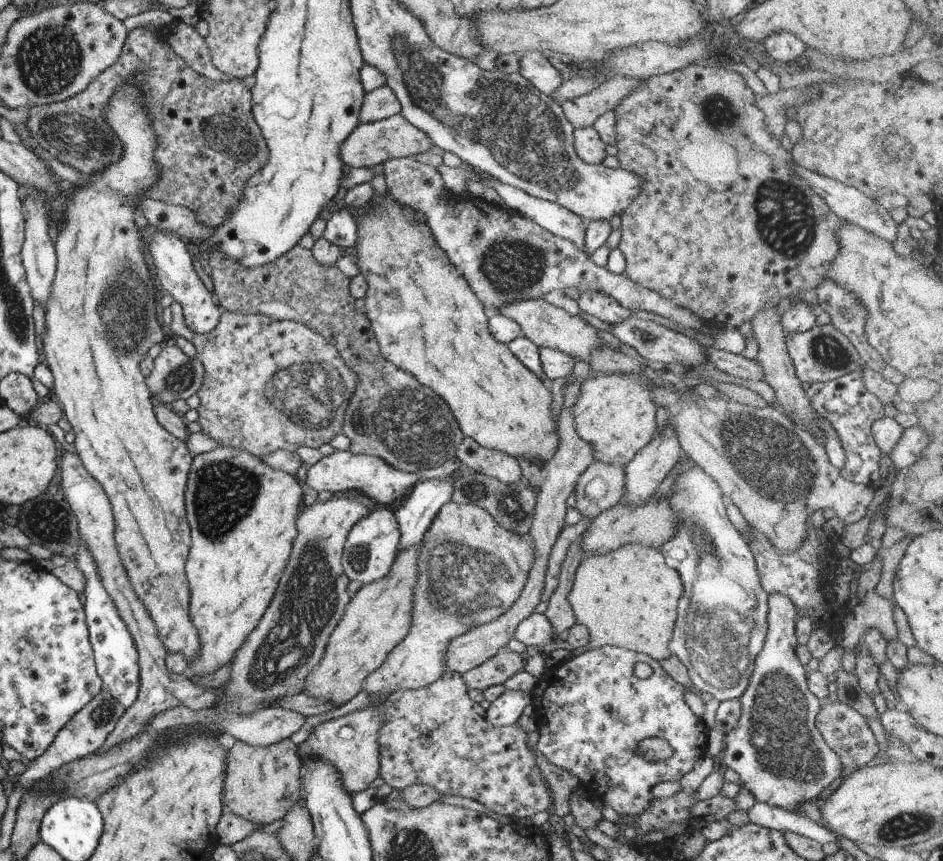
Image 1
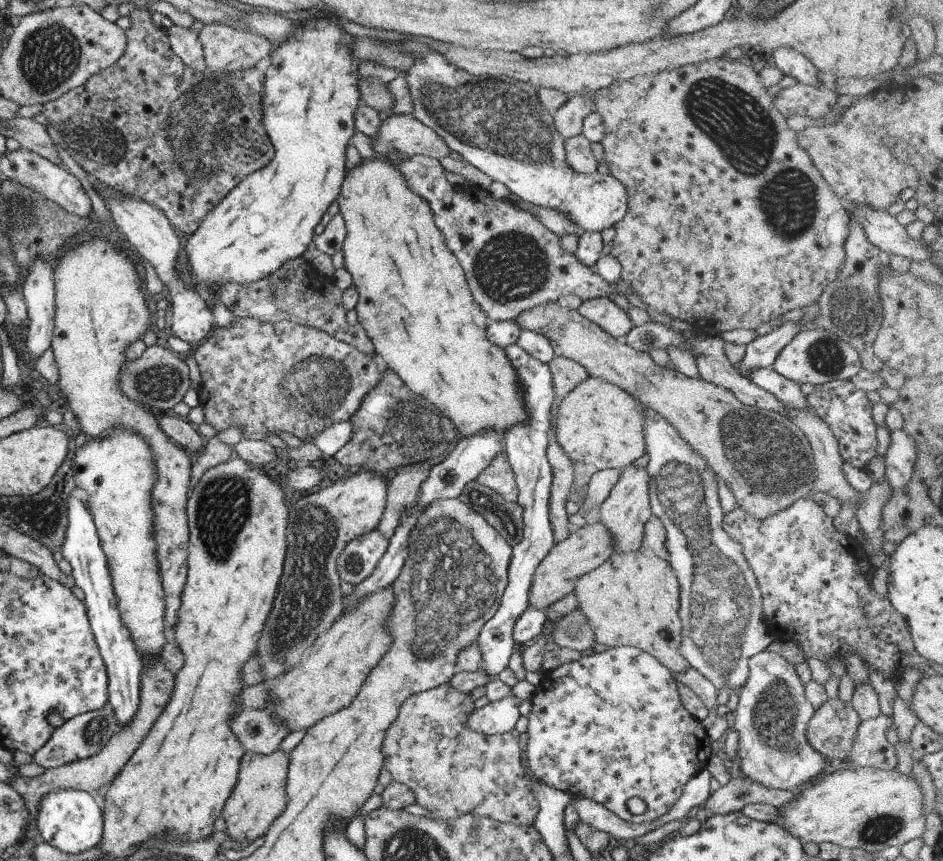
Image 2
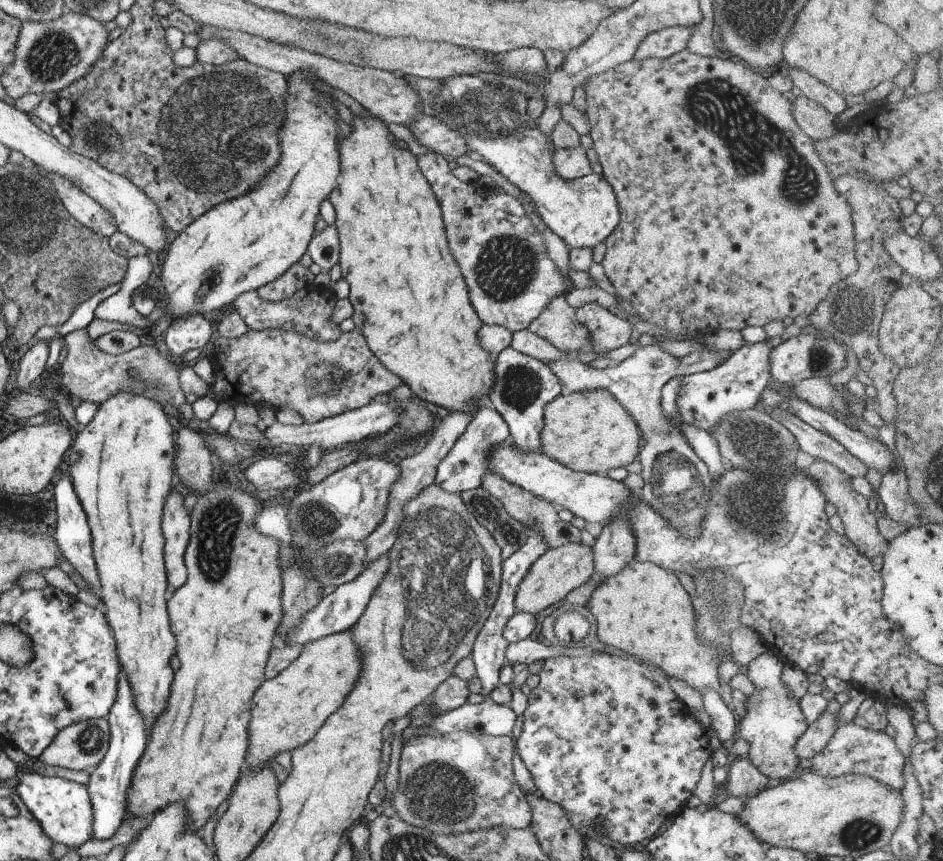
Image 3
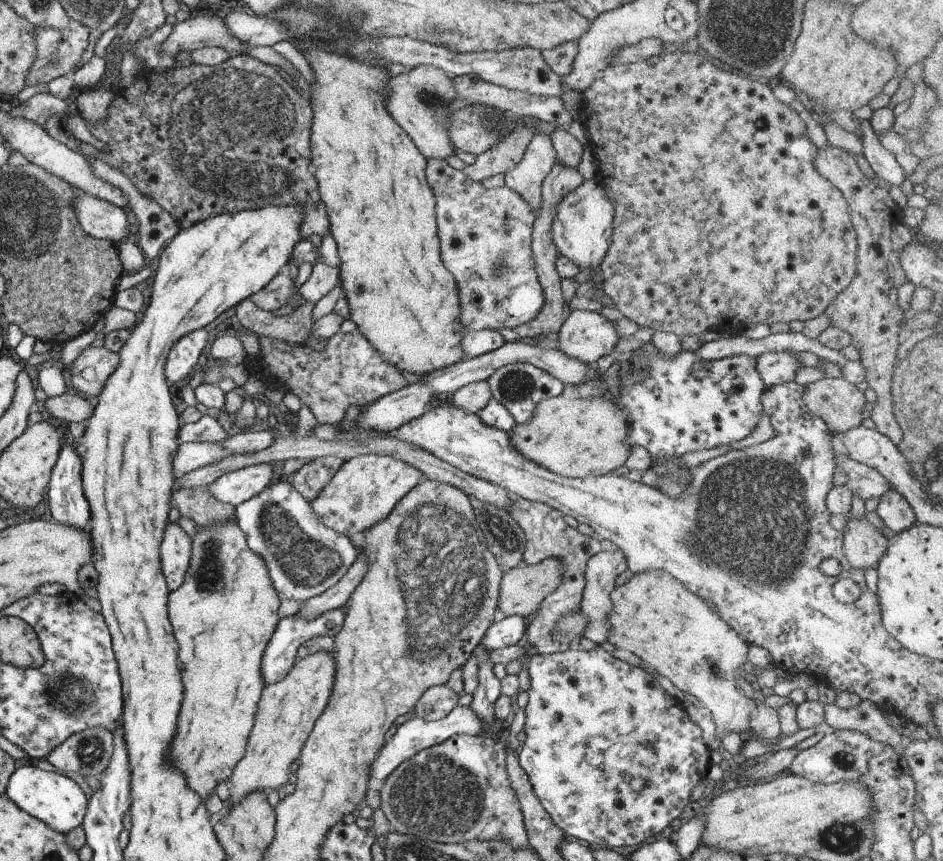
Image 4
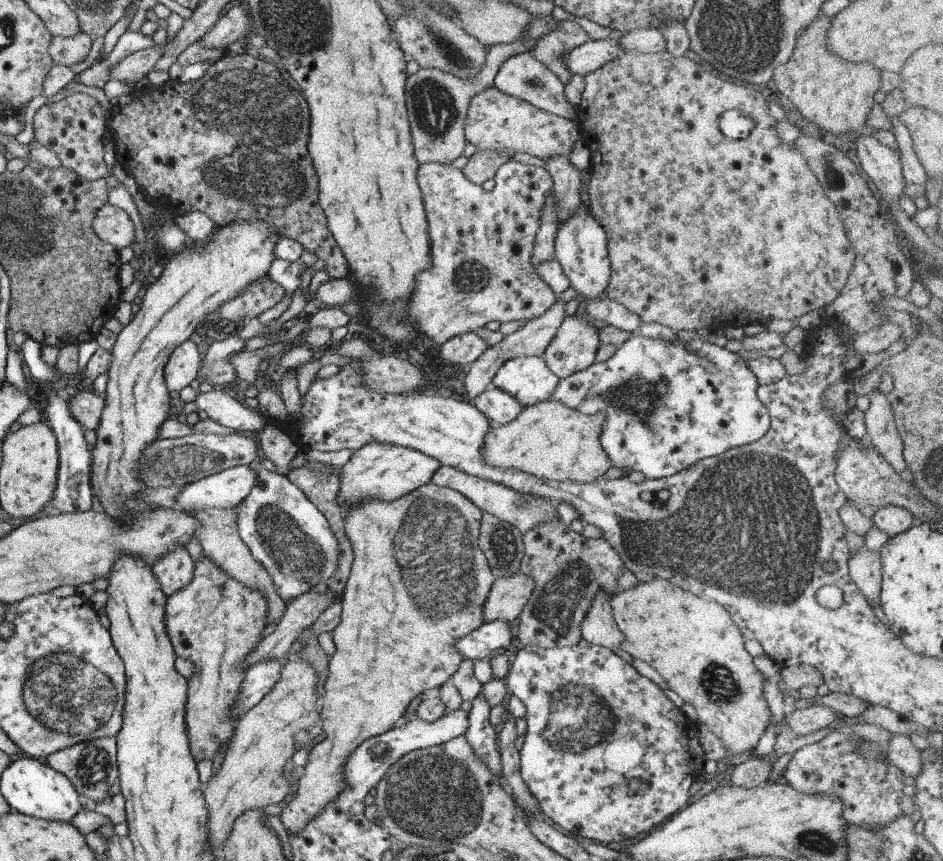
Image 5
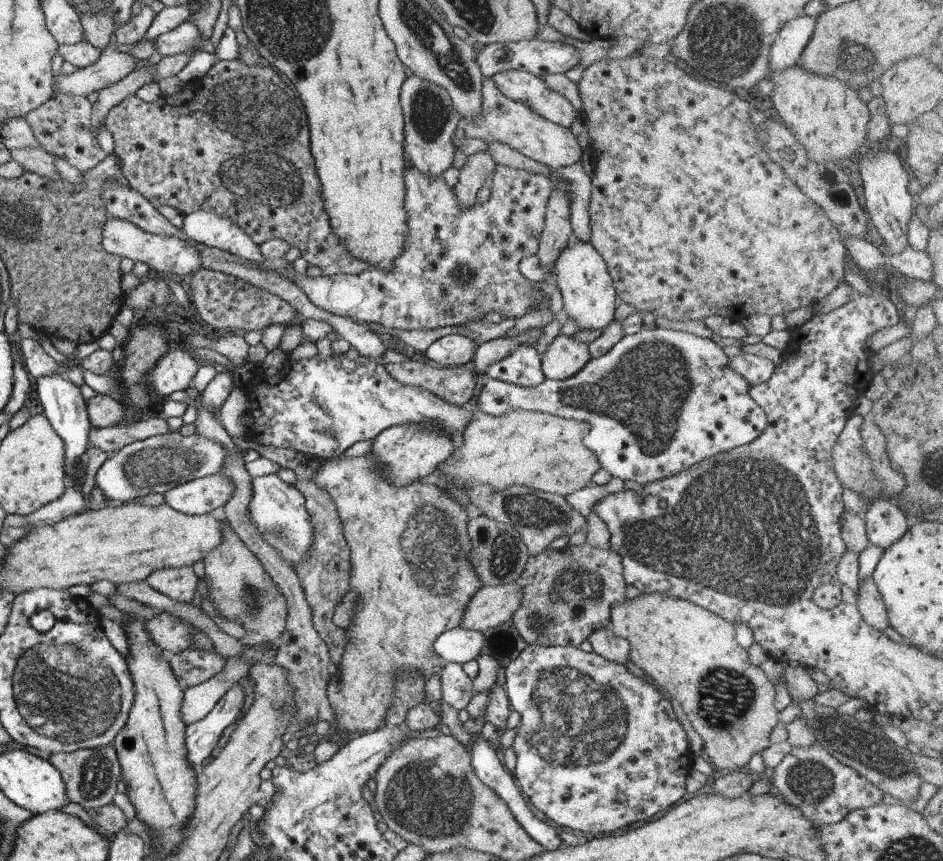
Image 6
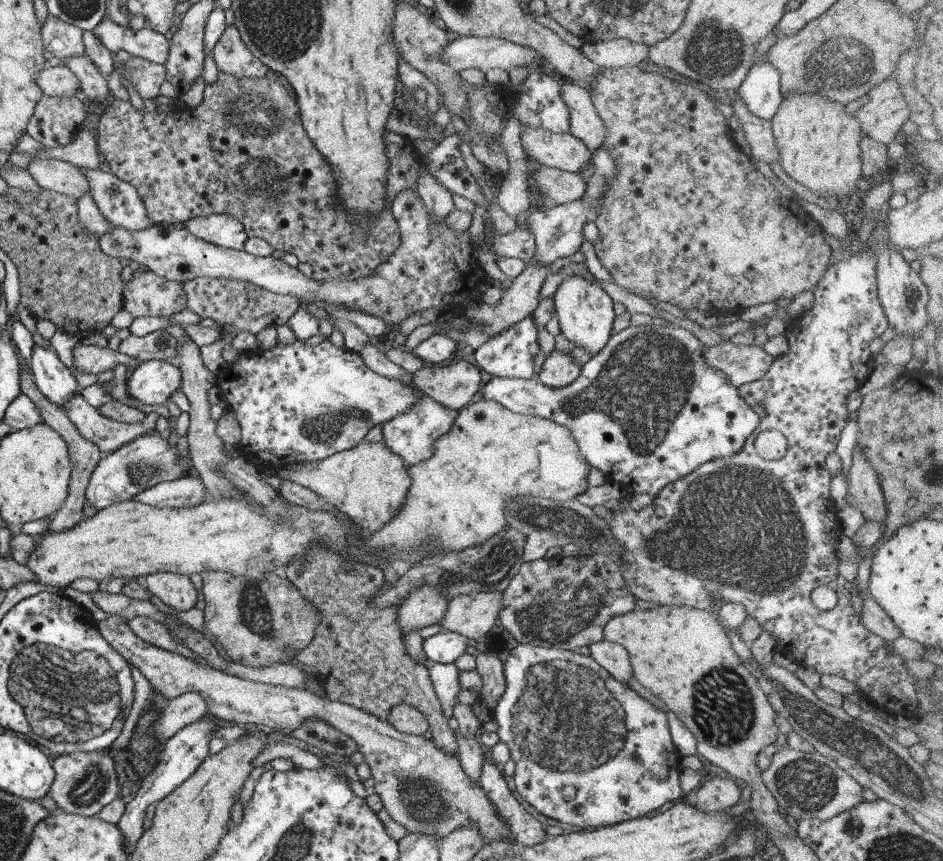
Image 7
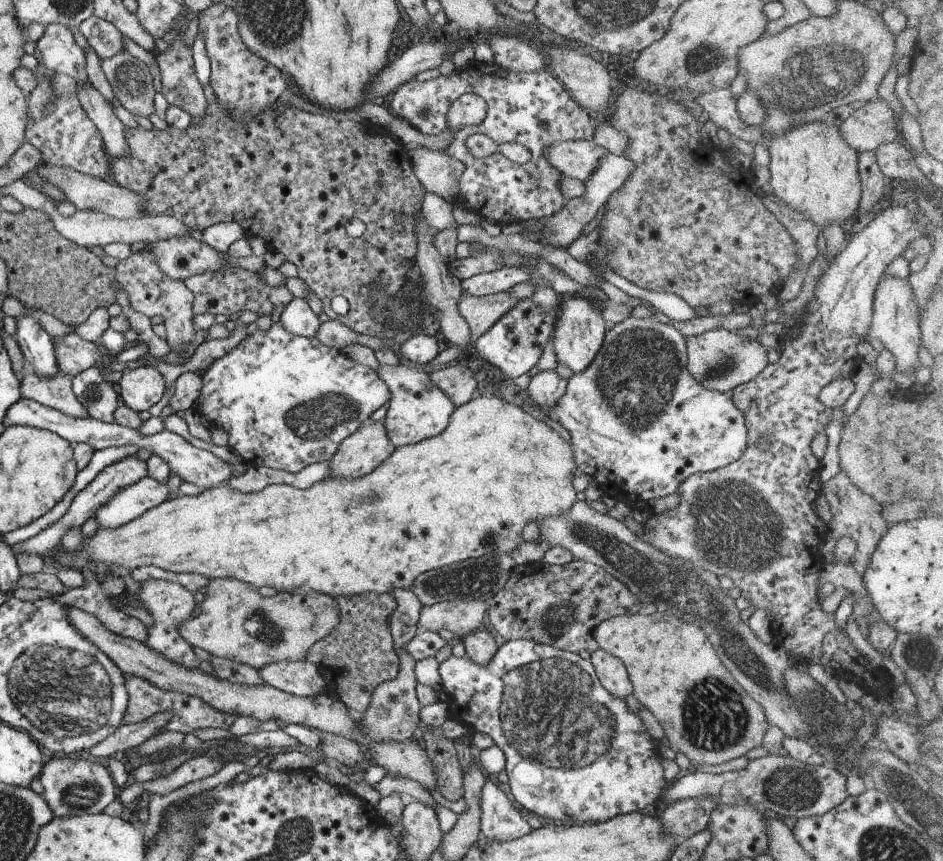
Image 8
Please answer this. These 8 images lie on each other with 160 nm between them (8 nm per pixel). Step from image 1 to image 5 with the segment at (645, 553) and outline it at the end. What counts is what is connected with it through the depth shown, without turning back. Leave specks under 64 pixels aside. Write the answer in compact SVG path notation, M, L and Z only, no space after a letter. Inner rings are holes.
M657 577L649 582L638 582L628 590L619 590L610 597L610 607L617 628L624 636L618 647L649 664L670 690L693 706L700 730L707 729L727 750L728 756L721 766L729 763L737 753L755 748L769 722L770 712L761 689L765 680L752 663L752 656L744 649L745 640L738 626L731 622L730 615L719 603L704 600L667 579Z

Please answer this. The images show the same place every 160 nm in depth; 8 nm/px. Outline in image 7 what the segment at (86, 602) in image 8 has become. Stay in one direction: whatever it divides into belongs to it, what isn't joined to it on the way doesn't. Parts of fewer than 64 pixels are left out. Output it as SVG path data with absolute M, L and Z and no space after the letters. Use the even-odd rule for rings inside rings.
M143 617L131 618L126 624L132 634L149 645L179 654L187 659L193 659L195 656L182 644L177 644L175 640L171 640L168 628L164 624Z

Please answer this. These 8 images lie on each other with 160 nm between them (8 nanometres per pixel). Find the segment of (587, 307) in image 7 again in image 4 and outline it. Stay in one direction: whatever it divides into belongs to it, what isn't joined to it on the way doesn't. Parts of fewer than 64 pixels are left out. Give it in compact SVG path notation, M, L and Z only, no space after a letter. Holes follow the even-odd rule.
M596 177L583 180L581 184L571 189L571 192L568 192L560 201L557 201L554 206L554 215L550 224L550 235L558 254L574 262L580 270L587 268L587 266L592 266L590 270L593 274L594 265L599 267L605 251L609 248L613 217L614 206L604 193L603 187L597 183Z

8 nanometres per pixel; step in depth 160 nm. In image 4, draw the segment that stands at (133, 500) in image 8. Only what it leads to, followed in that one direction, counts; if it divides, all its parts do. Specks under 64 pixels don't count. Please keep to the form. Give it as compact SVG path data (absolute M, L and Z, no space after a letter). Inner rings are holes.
M269 463L249 464L245 468L222 474L207 488L218 501L236 507L259 494L276 478L277 474Z

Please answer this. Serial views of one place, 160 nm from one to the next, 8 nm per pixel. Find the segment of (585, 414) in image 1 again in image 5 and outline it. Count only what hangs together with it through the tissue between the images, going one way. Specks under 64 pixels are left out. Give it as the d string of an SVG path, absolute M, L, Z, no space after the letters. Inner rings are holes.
M547 399L523 407L511 422L492 425L484 436L484 461L499 468L512 468L545 481L593 482L612 466L600 445L604 414L584 415L559 400Z

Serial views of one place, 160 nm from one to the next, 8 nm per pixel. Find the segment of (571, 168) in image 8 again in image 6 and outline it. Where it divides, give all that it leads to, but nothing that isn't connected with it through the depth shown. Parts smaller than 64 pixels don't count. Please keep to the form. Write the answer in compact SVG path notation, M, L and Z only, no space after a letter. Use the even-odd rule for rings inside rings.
M483 78L480 95L480 113L471 116L464 126L466 138L481 138L485 143L507 145L551 169L571 166L581 160L581 148L569 129L536 115L525 104L507 98L490 78Z

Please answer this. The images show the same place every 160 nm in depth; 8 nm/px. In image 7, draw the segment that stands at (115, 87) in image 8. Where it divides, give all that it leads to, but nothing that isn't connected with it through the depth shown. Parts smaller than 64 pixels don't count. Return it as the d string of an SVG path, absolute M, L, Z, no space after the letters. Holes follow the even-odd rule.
M138 57L119 62L113 58L112 68L117 63L121 66L118 71L119 80L127 80L133 86L141 100L154 100L158 96L159 86L165 79L165 68L163 65L151 63Z

